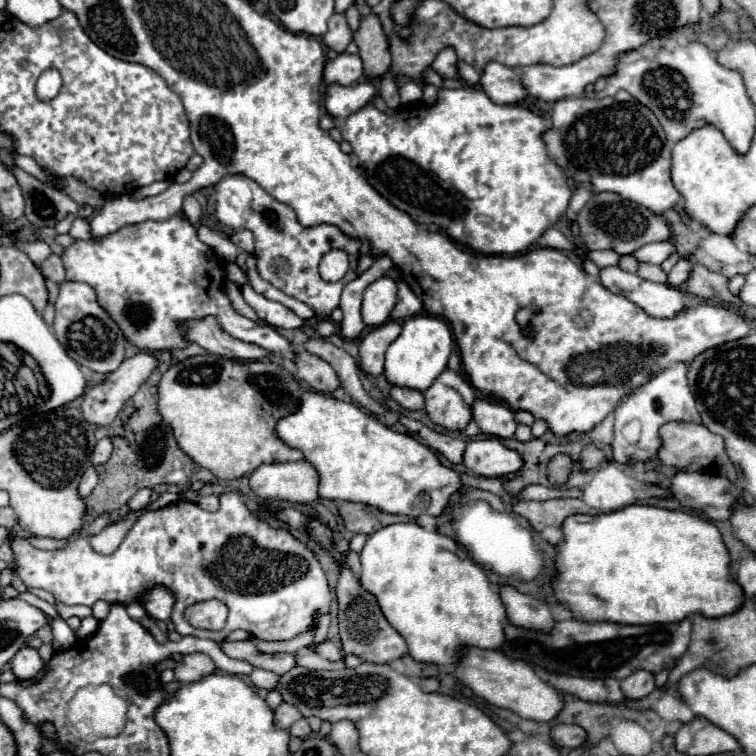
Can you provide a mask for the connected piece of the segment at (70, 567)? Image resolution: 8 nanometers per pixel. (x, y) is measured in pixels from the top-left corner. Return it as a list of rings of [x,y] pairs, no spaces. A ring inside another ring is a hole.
[[[226,492],[220,496],[220,508],[216,512],[206,512],[194,502],[174,502],[158,510],[144,510],[122,544],[112,554],[98,554],[92,550],[88,538],[76,538],[66,548],[60,550],[40,550],[34,548],[26,538],[14,536],[10,548],[16,556],[14,572],[28,588],[42,588],[54,594],[56,602],[62,604],[84,604],[94,606],[96,600],[106,600],[108,604],[128,606],[132,602],[140,602],[142,594],[154,586],[166,586],[174,594],[174,610],[172,622],[176,632],[182,636],[198,636],[210,638],[216,642],[226,640],[232,630],[246,630],[248,634],[260,640],[290,640],[302,632],[306,632],[312,624],[312,614],[330,610],[330,588],[326,582],[326,574],[320,568],[316,554],[302,542],[298,542],[288,530],[272,528],[264,520],[260,520],[254,512],[246,508],[242,498],[236,492]],[[204,600],[220,600],[228,606],[226,626],[218,632],[196,630],[184,620],[184,610],[196,602]]]

